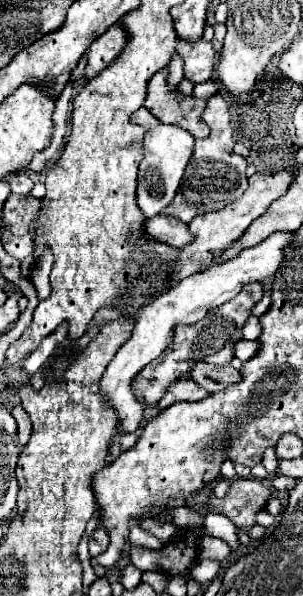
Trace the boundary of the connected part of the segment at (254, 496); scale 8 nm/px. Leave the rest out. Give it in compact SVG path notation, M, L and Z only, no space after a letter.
M236 478L224 498L210 496L210 512L220 512L228 516L238 528L248 530L254 526L254 516L264 510L270 500L272 490L266 482L254 478Z

